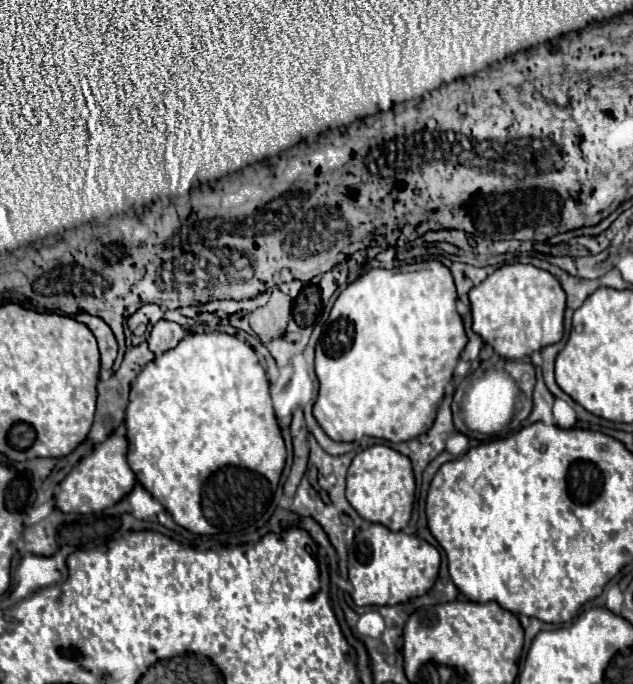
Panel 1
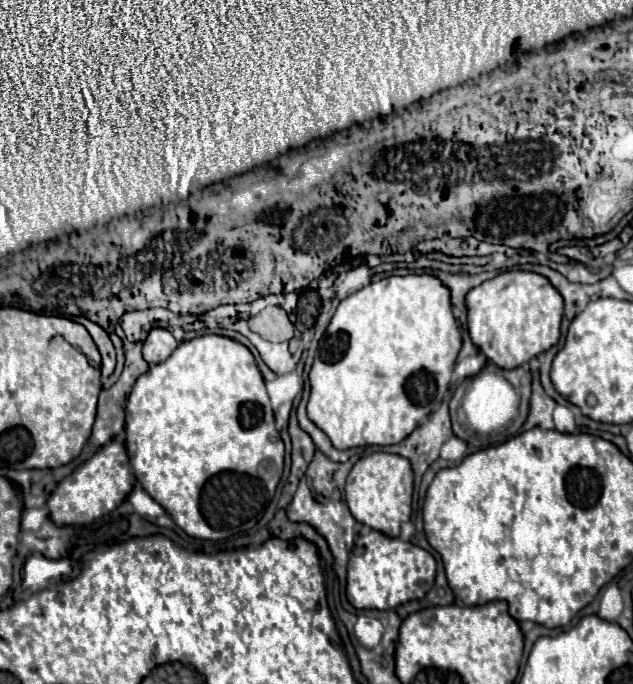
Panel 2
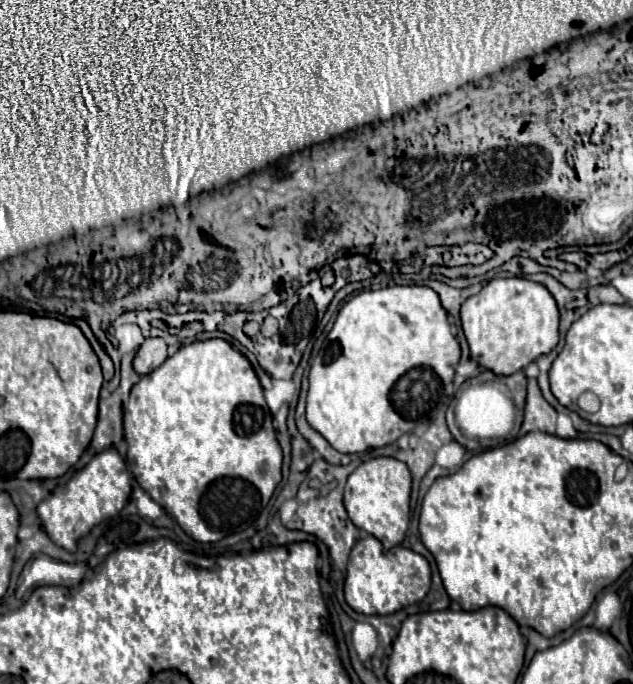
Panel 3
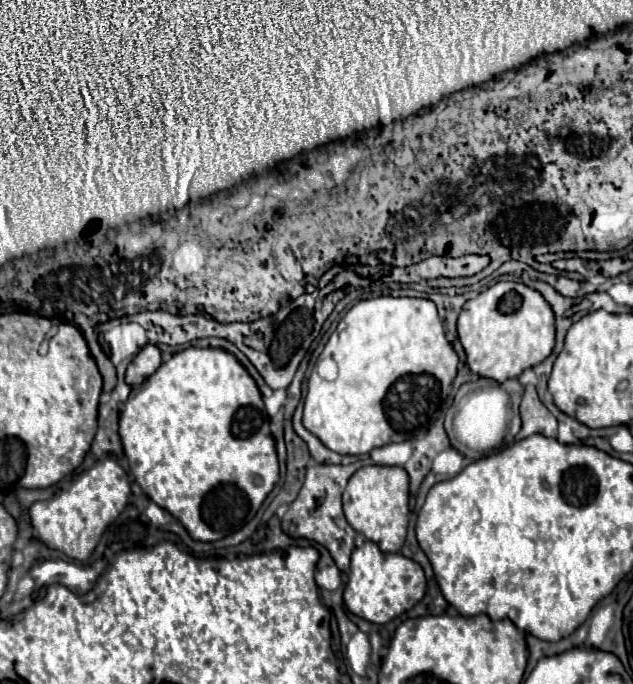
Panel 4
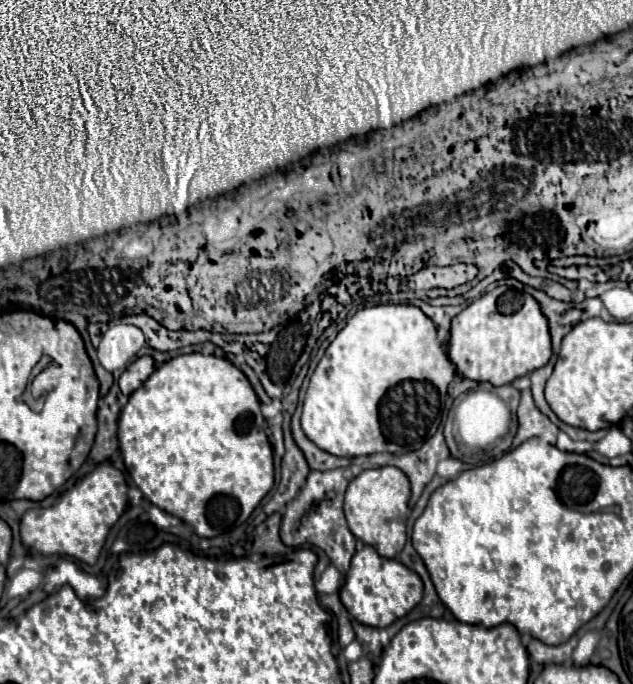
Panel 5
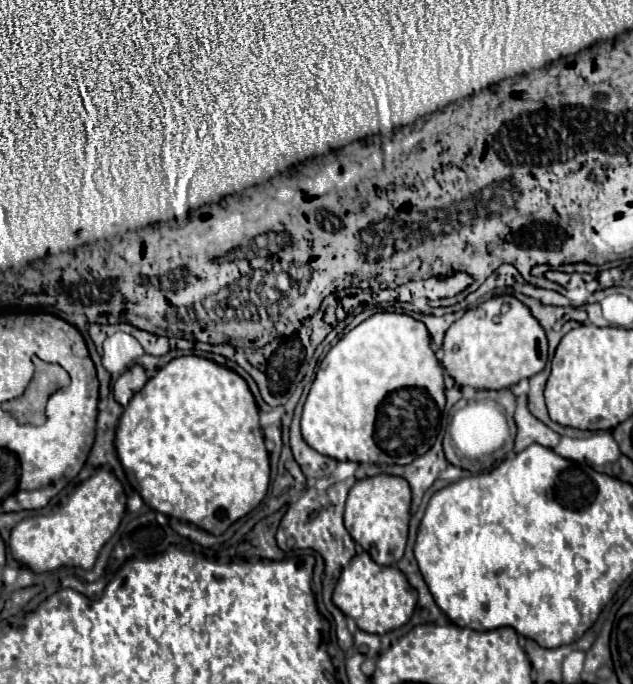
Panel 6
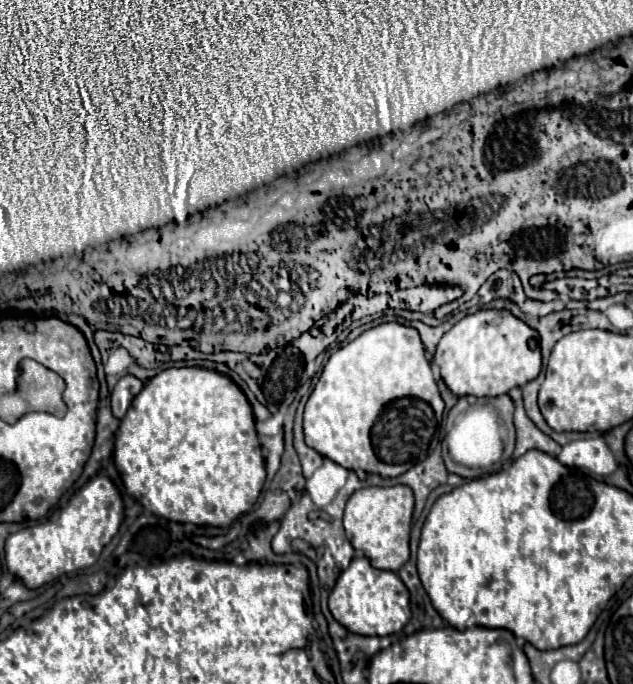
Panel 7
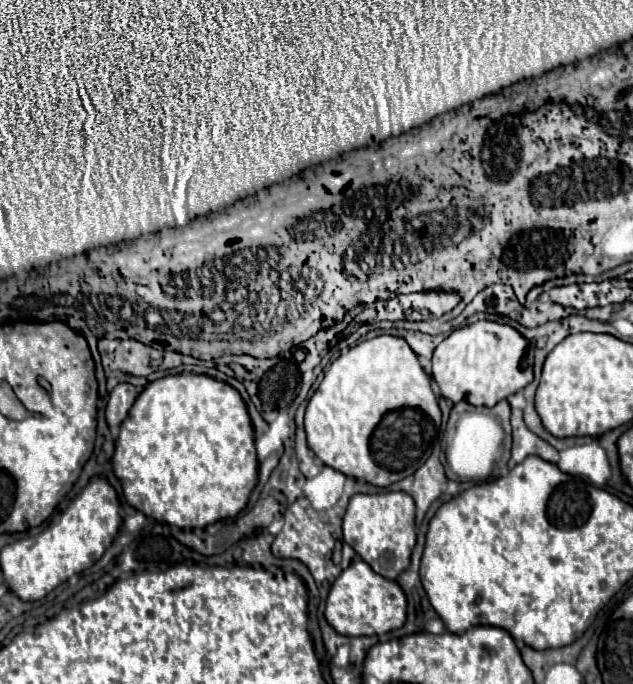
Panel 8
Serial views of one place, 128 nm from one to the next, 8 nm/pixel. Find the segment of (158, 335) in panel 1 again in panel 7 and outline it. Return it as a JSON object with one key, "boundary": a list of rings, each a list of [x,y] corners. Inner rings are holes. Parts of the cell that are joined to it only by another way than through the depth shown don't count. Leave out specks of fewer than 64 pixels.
{"boundary":[[[130,374],[118,380],[118,384],[114,386],[112,396],[110,396],[110,402],[112,402],[112,414],[114,414],[118,420],[124,418],[126,410],[130,408],[134,396],[142,390],[142,386],[144,386],[144,384],[142,384],[138,378],[130,376]]]}

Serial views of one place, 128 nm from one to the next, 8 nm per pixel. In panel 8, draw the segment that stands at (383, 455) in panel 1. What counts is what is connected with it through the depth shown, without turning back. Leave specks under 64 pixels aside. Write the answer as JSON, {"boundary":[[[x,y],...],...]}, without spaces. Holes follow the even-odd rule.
{"boundary":[[[386,492],[370,496],[356,494],[352,496],[344,514],[344,542],[348,542],[376,574],[388,580],[396,580],[398,574],[410,566],[410,554],[416,546],[414,510],[414,500],[406,492]]]}

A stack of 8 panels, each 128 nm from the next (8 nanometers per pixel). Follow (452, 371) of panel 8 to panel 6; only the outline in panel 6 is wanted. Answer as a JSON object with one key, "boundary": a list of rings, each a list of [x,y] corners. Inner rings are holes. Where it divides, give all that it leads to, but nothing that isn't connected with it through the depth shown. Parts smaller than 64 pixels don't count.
{"boundary":[[[498,296],[488,302],[482,302],[480,306],[466,310],[462,318],[458,318],[444,336],[442,342],[444,348],[444,358],[440,360],[448,376],[454,378],[454,382],[460,388],[474,388],[474,390],[500,390],[500,388],[510,388],[518,384],[522,378],[530,378],[538,374],[548,360],[548,342],[542,326],[538,320],[530,314],[530,310],[520,304],[514,296]]]}

